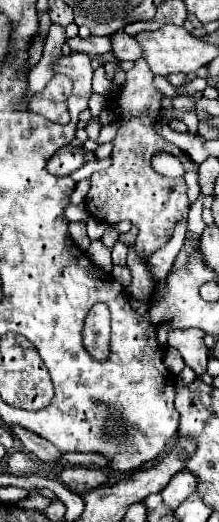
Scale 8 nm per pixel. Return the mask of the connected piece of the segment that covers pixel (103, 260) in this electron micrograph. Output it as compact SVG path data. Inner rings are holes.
M102 241L92 243L90 249L86 251L86 255L90 257L90 261L92 261L96 267L100 267L100 269L106 271L106 273L110 273L112 261L110 261L110 253L108 253L108 249L102 245Z

